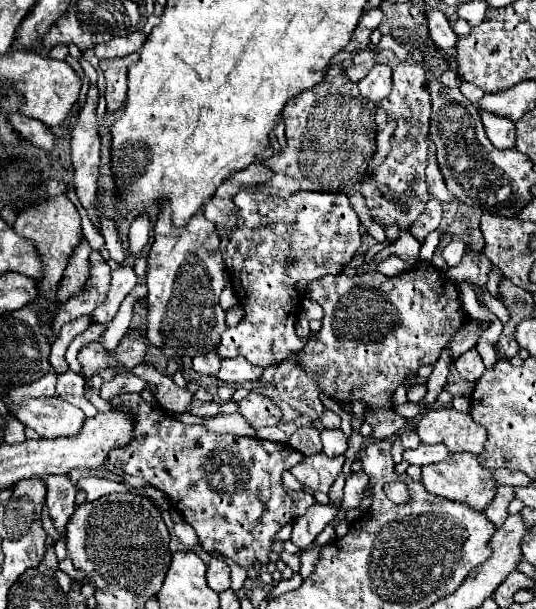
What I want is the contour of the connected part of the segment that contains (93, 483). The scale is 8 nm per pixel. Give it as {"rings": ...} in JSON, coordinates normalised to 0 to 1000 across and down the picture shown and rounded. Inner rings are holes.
{"rings":[[[149,785],[142,801],[160,808],[160,824],[175,824],[209,808],[243,808],[246,805],[239,795],[209,791],[201,785]]]}

